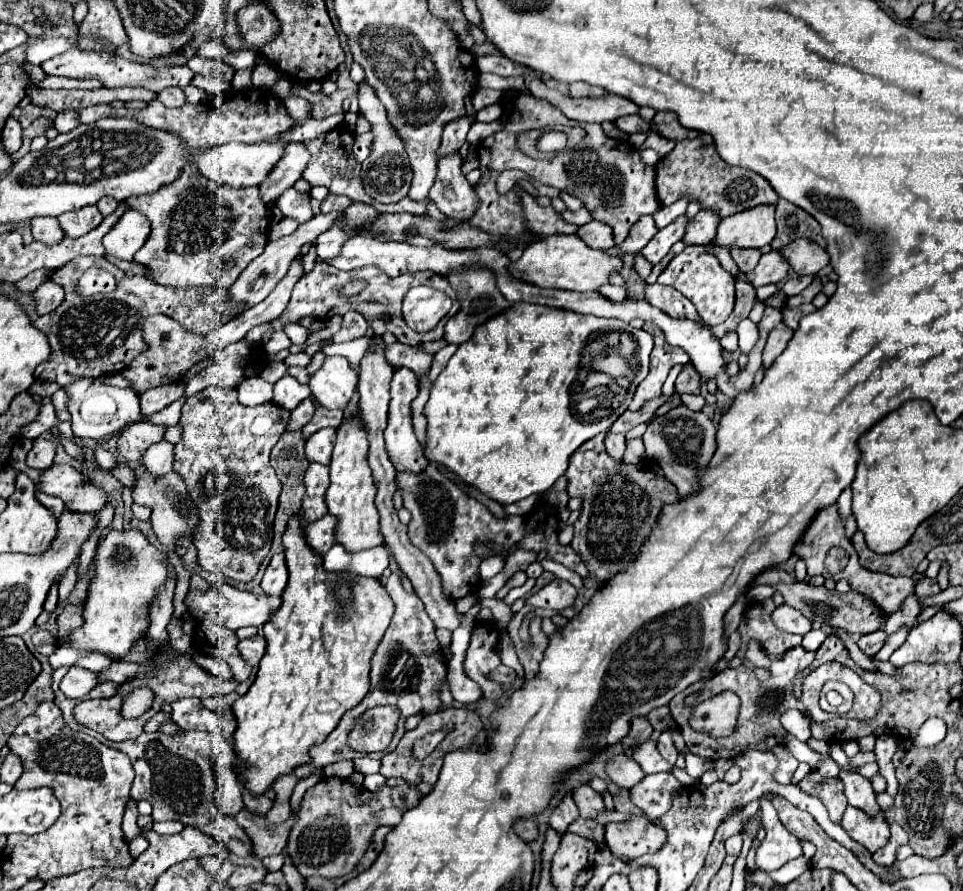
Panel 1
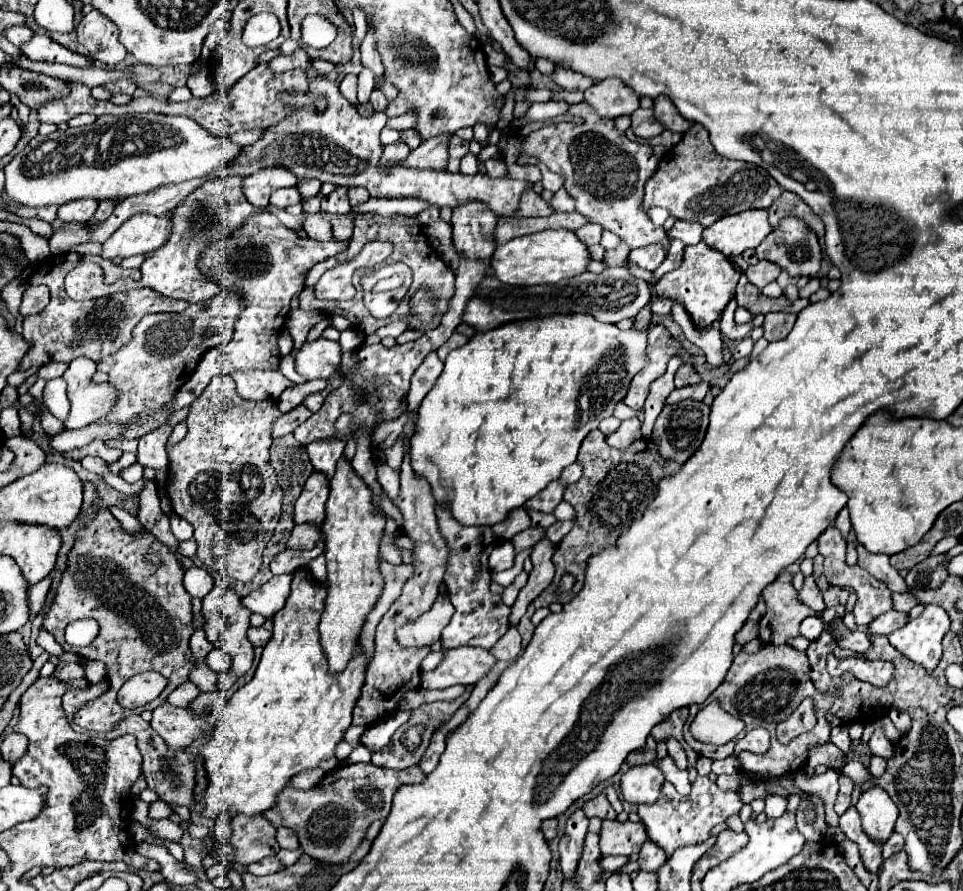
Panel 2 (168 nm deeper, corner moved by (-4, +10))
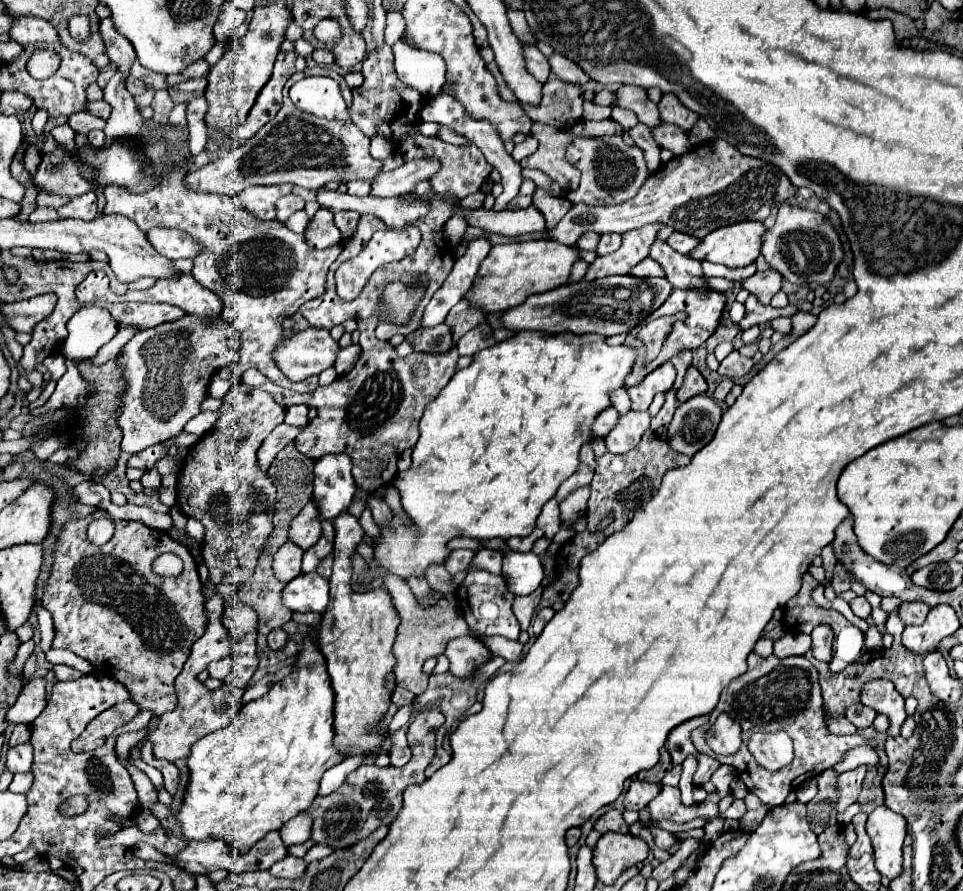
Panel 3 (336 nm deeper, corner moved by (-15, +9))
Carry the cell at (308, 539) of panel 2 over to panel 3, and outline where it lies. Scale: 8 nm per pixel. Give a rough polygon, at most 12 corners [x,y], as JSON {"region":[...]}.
{"region":[[284,543],[272,563],[280,583],[302,573],[302,549]]}

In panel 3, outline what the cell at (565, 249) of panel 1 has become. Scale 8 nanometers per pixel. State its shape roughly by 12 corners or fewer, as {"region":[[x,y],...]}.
{"region":[[492,245],[464,299],[486,315],[566,285],[578,251]]}

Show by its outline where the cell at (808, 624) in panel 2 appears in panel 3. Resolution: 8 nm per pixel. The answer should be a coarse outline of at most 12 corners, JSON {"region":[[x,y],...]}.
{"region":[[828,625],[812,631],[812,655],[832,661],[834,633]]}

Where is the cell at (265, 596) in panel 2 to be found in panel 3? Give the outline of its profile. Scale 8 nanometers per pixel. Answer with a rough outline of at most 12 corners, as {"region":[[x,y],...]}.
{"region":[[316,573],[292,579],[282,603],[300,613],[322,613],[328,581]]}

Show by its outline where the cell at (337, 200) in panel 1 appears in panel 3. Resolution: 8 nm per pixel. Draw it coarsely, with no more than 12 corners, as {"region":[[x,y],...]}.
{"region":[[354,211],[334,215],[342,239],[356,231],[360,215]]}

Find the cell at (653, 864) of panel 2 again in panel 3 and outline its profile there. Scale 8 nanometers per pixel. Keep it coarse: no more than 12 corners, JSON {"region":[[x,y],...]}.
{"region":[[650,825],[654,843],[670,849],[676,837],[656,825]]}

